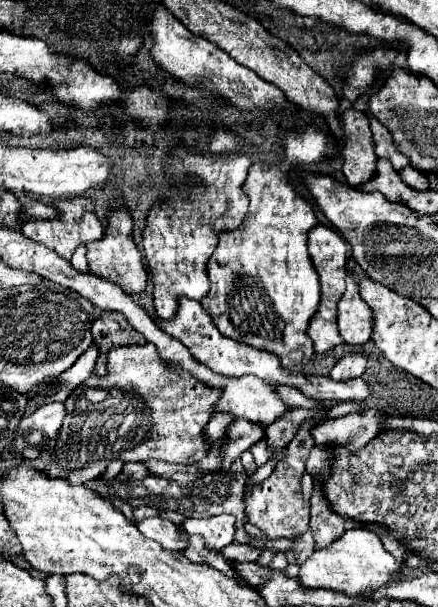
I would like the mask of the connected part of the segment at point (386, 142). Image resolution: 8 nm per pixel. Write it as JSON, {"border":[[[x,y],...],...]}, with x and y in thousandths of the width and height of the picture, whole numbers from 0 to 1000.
{"border":[[[847,193],[847,216],[852,216],[852,229],[856,229],[856,252],[861,252],[865,262],[893,265],[902,282],[916,282],[925,272],[934,272],[929,259],[920,259],[916,249],[906,249],[893,222],[884,219],[884,213],[856,193]]]}

